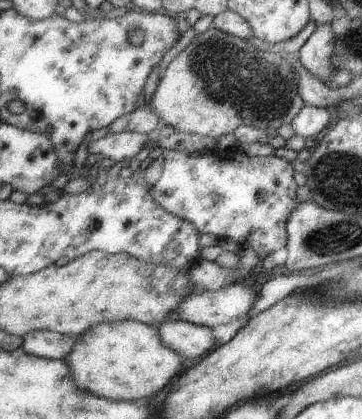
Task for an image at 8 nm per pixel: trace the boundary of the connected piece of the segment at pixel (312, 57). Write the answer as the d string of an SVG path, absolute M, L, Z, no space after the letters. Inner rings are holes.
M332 24L317 25L315 31L307 39L298 55L303 67L319 81L327 83L335 77L336 69L331 63L335 53L335 33Z

